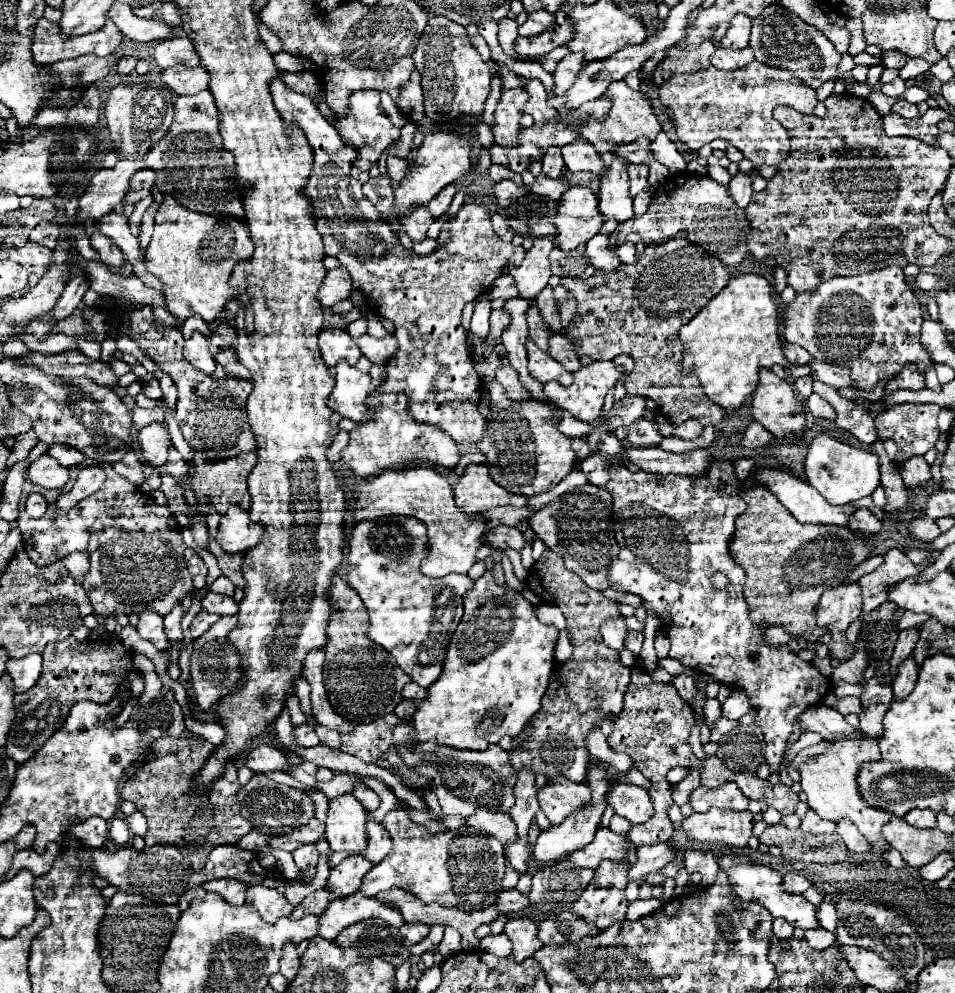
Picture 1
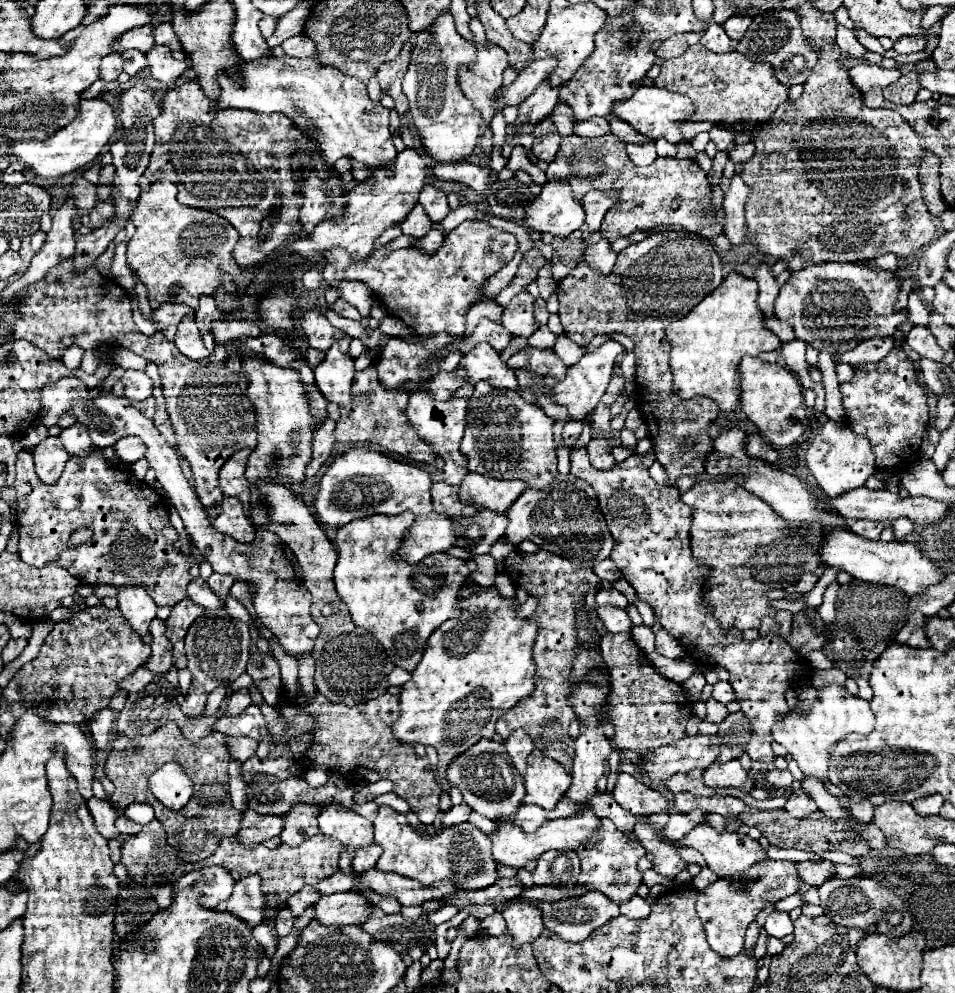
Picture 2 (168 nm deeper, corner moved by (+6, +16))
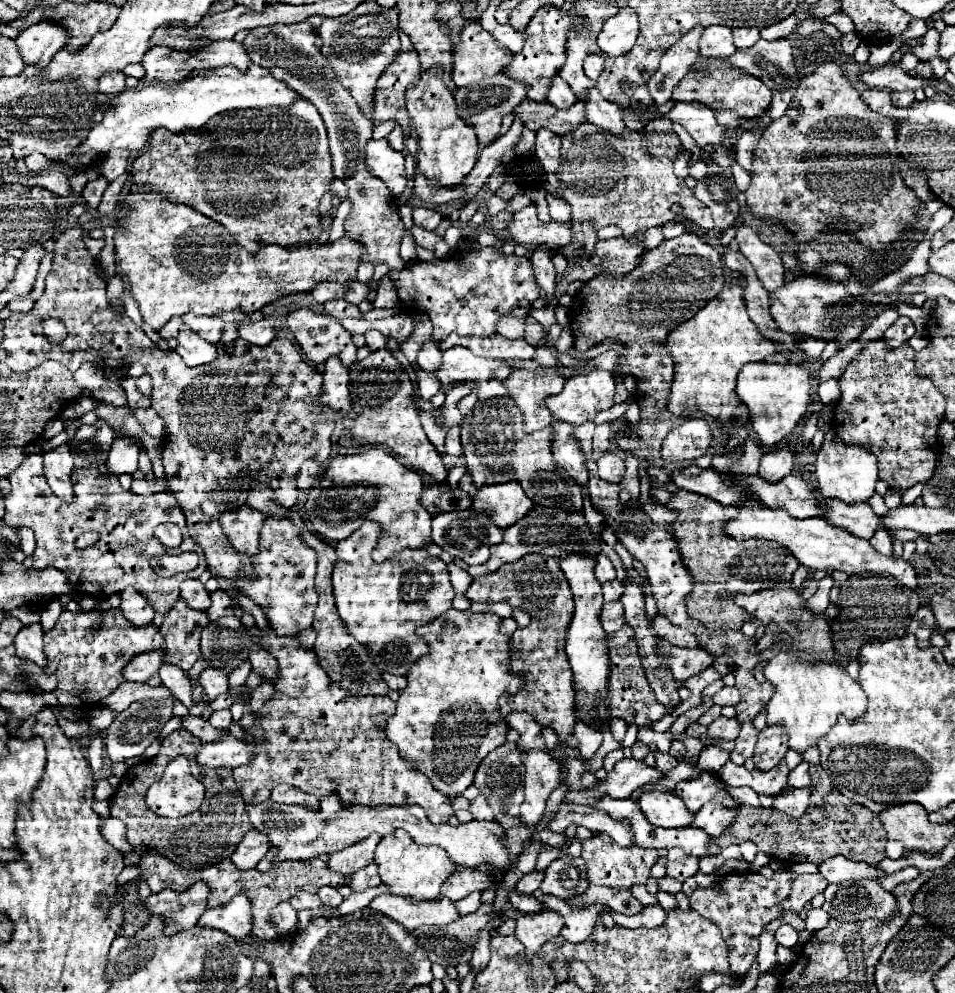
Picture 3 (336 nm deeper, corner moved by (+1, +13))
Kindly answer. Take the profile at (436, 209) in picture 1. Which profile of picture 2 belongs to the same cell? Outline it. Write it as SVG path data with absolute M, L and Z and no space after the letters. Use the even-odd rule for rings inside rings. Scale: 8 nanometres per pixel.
M424 186L420 190L418 204L424 206L424 210L432 222L442 222L444 216L450 212L450 206L446 202L446 194L438 192L434 186Z

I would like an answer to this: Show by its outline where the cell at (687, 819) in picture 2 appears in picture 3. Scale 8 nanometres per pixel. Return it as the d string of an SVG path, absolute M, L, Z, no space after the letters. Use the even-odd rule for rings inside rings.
M707 803L705 807L701 807L701 811L695 813L695 819L691 825L707 831L711 837L717 837L723 833L727 825L733 823L735 815L737 815L737 807L729 809L719 803Z

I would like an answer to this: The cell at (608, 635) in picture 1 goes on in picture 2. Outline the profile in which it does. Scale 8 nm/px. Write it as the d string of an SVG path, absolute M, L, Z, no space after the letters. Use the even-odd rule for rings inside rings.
M610 588L610 590L598 590L596 594L596 604L616 604L620 608L626 608L628 606L628 600L622 592L618 592L616 588Z

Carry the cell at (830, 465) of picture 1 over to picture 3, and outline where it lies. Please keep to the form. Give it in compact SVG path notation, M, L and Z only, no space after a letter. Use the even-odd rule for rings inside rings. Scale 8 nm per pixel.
M829 429L825 433L823 445L817 451L815 475L819 481L819 489L829 499L839 499L843 503L861 503L869 501L875 493L877 483L877 457L871 451L865 451L861 445L847 445Z

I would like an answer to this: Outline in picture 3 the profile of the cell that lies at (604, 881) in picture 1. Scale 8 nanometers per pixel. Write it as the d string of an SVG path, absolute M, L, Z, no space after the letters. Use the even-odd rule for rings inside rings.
M593 833L591 839L583 841L583 855L581 855L587 863L597 863L593 865L595 869L591 873L595 873L595 881L603 881L609 879L605 885L615 887L615 889L631 889L633 885L643 885L649 879L649 871L653 867L653 861L659 859L657 851L653 849L639 849L639 847L621 847L617 845L609 835L601 835L601 833Z

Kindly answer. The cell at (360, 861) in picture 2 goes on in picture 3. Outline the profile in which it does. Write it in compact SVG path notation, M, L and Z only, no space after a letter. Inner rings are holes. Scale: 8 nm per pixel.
M371 863L371 865L367 865L365 869L353 873L353 875L349 877L349 885L351 885L353 889L357 889L357 891L365 891L365 889L369 889L369 887L381 885L381 879L379 879L379 875L377 875L377 863Z

